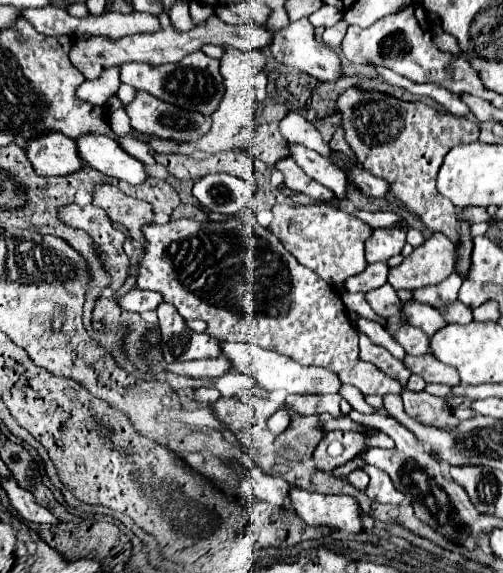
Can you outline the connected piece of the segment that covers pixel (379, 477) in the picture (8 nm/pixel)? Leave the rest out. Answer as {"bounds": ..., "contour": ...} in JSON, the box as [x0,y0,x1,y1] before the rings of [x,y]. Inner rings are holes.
{"bounds":[368,466,404,504],"contour":[[[368,466],[368,476],[370,476],[370,484],[368,484],[368,498],[370,500],[388,502],[388,504],[402,504],[404,502],[404,494],[394,488],[388,474],[384,474],[382,470],[376,470],[374,466]]]}

